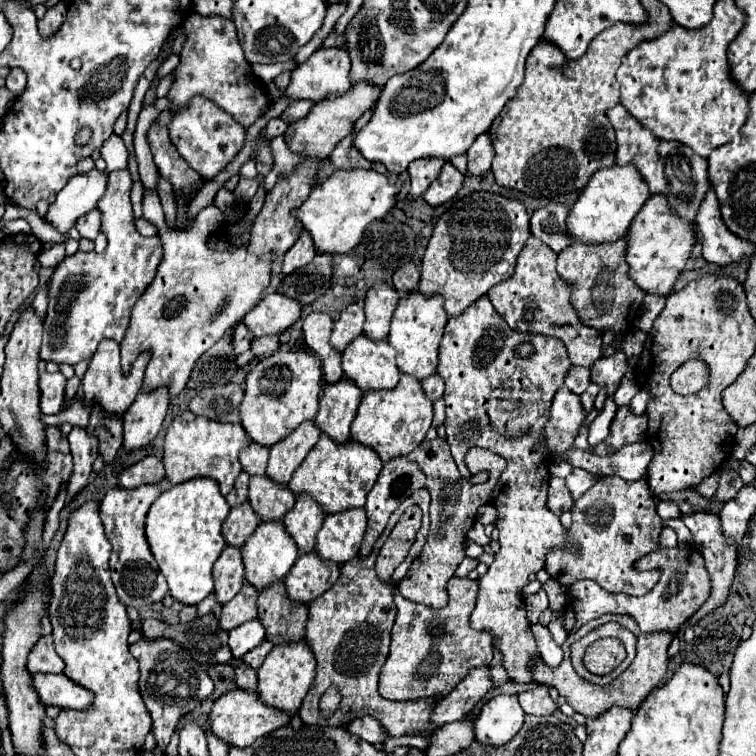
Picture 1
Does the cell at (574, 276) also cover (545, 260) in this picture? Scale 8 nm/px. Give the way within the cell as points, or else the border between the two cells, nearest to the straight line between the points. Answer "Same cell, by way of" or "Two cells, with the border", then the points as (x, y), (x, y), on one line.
Two cells, with the border (557, 254), (557, 274), (570, 287), (570, 303), (576, 315), (579, 316)

